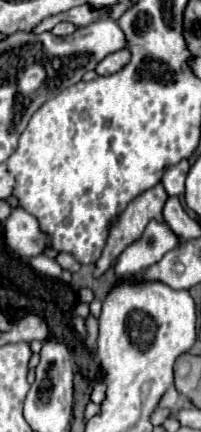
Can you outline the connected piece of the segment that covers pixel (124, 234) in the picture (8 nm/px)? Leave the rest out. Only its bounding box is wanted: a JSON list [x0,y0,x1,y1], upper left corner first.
[94,183,168,277]

